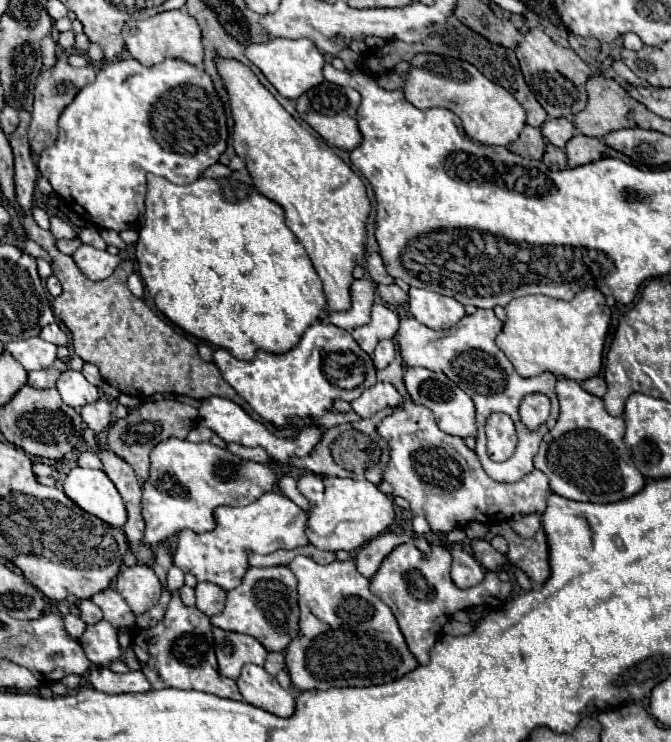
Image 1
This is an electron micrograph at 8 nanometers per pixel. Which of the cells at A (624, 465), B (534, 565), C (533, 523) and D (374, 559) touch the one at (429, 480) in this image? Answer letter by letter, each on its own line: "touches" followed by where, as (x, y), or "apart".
A: touches (546, 476)
B: touches (498, 523)
C: touches (532, 513)
D: apart

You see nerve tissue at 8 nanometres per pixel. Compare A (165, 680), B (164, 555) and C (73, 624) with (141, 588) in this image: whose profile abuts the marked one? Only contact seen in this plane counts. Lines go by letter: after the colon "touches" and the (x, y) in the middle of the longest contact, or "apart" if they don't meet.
A: touches (125, 600)
B: touches (157, 575)
C: apart

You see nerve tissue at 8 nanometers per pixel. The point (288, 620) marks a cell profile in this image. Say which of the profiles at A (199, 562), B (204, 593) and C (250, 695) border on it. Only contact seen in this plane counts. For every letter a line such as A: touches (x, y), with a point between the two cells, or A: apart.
A: touches (240, 581)
B: touches (224, 606)
C: apart

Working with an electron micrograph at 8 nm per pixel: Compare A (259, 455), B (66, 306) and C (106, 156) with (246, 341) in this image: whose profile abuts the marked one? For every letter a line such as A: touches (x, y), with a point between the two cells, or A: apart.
A: apart
B: touches (171, 323)
C: touches (165, 179)

